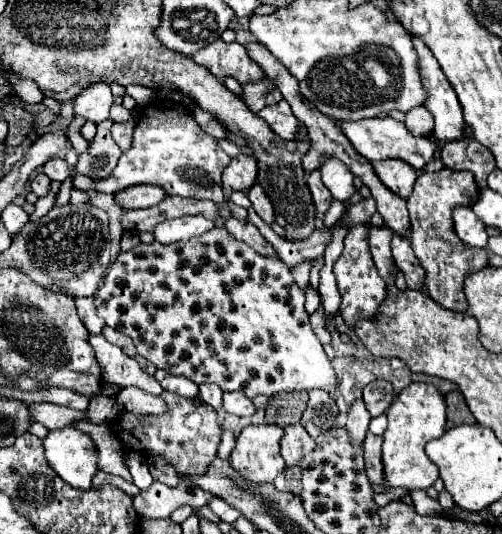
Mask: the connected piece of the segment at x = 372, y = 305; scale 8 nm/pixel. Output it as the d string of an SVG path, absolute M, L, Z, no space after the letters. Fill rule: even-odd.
M358 224L352 227L344 240L344 248L339 260L333 264L333 272L341 290L341 316L349 328L355 326L357 320L373 320L377 316L379 306L387 298L387 282L379 276L377 266L371 258L368 243L369 226Z

